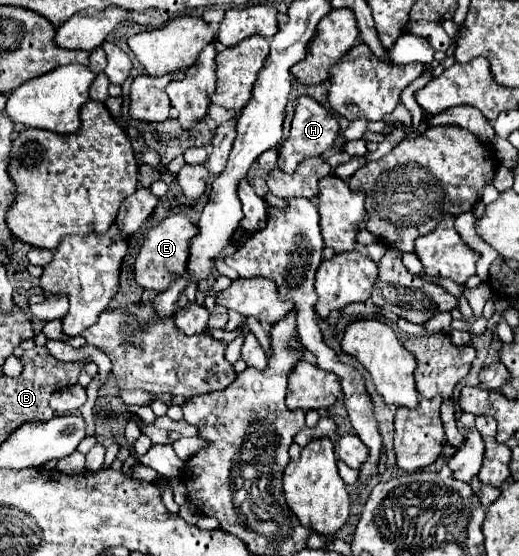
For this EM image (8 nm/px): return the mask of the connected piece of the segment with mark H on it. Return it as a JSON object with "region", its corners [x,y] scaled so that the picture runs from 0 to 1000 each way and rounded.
{"region":[[[582,171],[570,182],[570,200],[566,200],[566,214],[563,214],[563,232],[559,232],[559,246],[539,261],[536,268],[536,300],[547,311],[566,311],[570,300],[593,286],[593,282],[609,282],[620,279],[628,268],[640,264],[644,250],[651,246],[655,225],[651,214],[640,200],[624,196],[617,185],[609,185],[601,174]]]}

